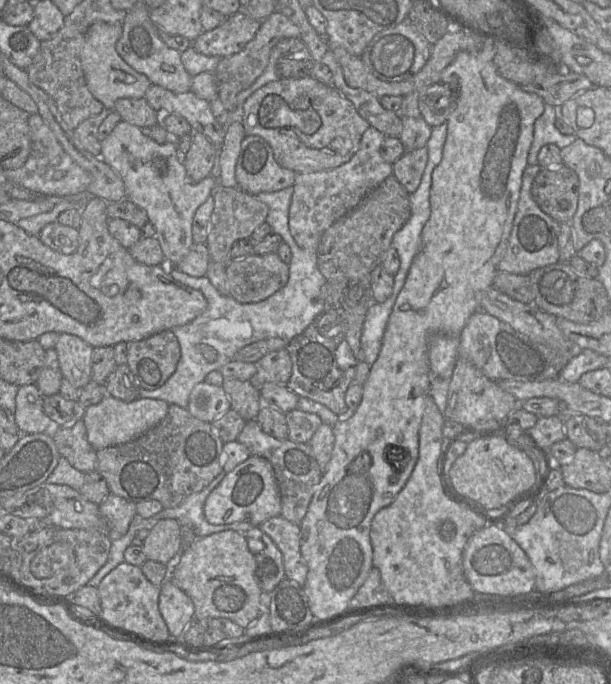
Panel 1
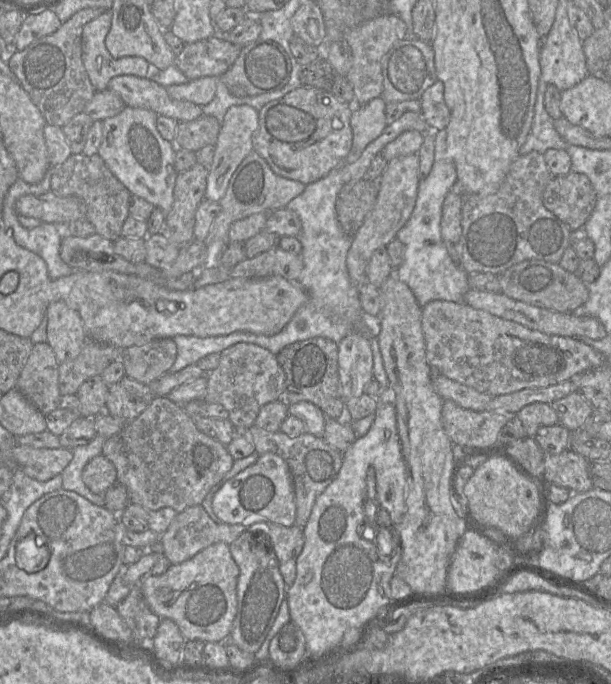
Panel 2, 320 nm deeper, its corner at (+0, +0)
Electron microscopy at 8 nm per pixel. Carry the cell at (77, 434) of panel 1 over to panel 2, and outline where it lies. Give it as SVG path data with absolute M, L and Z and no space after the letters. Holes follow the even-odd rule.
M100 454L86 464L82 479L91 492L103 496L117 480L116 468L110 460Z

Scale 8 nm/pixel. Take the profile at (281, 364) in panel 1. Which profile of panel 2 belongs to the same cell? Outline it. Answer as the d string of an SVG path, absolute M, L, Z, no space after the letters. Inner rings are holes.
M237 343L220 353L220 362L207 376L208 385L202 401L221 404L229 413L228 419L237 433L247 435L247 430L255 425L260 408L270 402L281 399L285 389L285 373L279 365L276 355L253 343Z

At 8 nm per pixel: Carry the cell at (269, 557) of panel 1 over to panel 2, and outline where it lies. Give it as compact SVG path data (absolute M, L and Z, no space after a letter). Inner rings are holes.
M244 532L230 545L231 555L239 568L237 614L229 639L241 650L255 654L271 629L288 586L279 569L271 536L265 532Z

